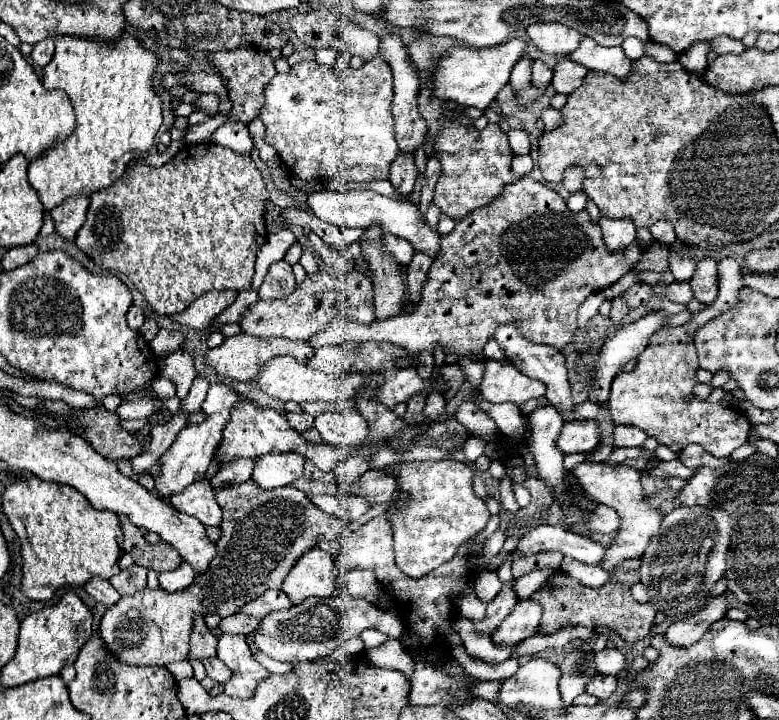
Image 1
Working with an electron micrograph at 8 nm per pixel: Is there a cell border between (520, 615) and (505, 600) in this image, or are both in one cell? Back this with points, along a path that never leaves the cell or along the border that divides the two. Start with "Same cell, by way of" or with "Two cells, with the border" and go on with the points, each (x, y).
Two cells, with the border (491, 636), (494, 631), (497, 631), (501, 622), (511, 613), (518, 599)

